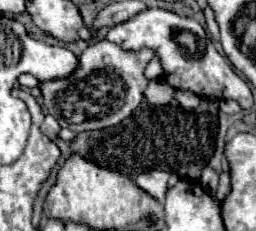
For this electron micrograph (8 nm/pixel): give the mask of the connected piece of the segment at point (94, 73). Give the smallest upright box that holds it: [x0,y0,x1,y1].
[42,40,150,134]

